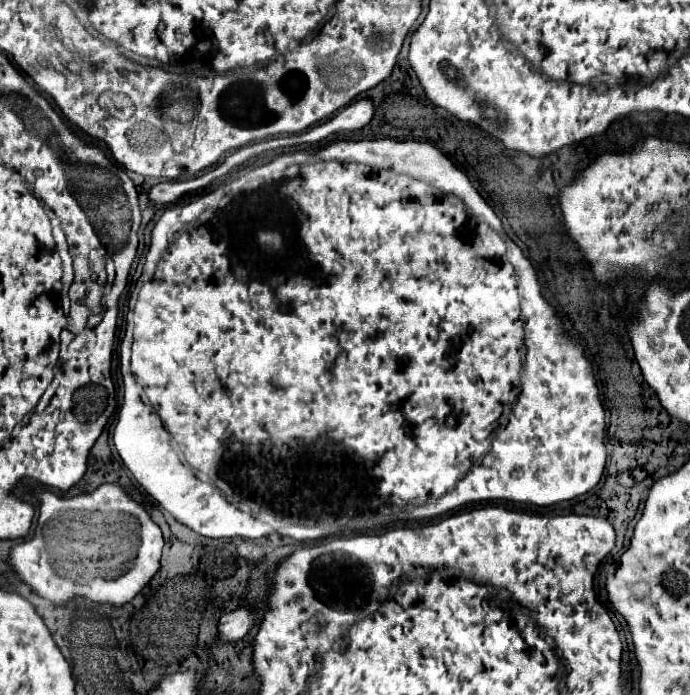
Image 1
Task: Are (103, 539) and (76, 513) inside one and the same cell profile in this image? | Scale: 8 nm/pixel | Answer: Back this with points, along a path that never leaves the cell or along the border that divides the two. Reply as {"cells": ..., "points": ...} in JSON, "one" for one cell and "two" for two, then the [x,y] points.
{"cells":"one","points":[[90,527]]}

